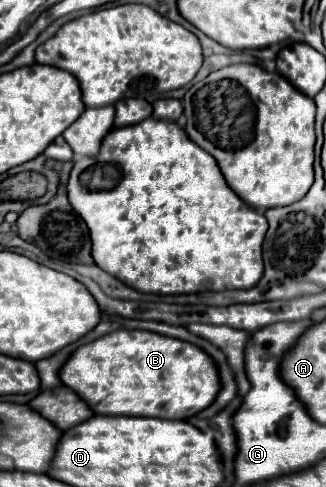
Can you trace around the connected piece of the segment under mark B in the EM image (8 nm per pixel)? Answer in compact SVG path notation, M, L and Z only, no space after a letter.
M119 328L109 332L89 344L79 346L67 362L59 370L59 380L69 386L77 396L87 402L87 406L95 414L109 416L145 416L145 418L165 418L165 420L187 420L197 412L205 410L213 396L217 396L217 388L221 388L217 368L213 368L213 360L205 356L193 344L185 344L183 340L165 338L147 330L129 330Z

